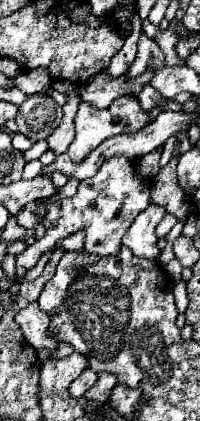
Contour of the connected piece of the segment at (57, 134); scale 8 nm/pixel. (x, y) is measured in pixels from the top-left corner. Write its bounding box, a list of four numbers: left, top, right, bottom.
[46,79,80,155]

